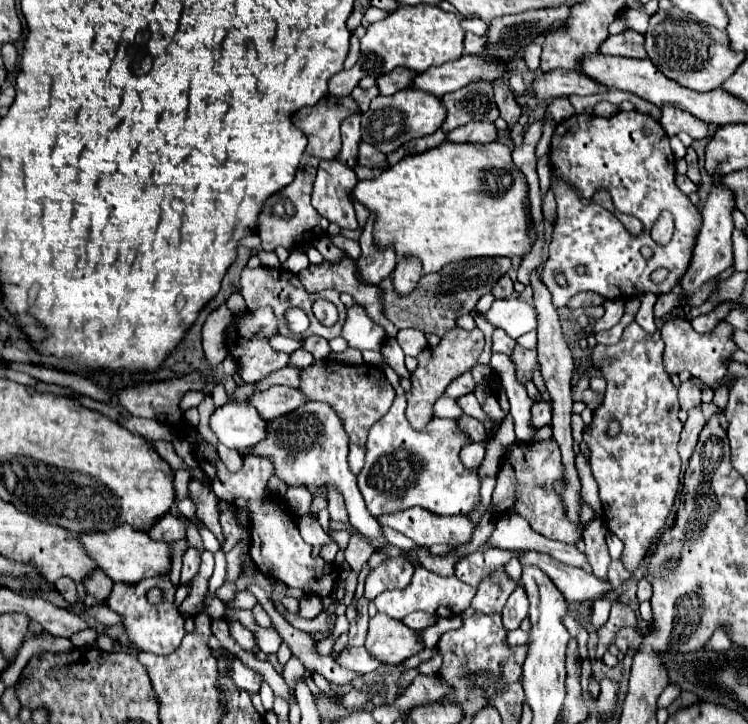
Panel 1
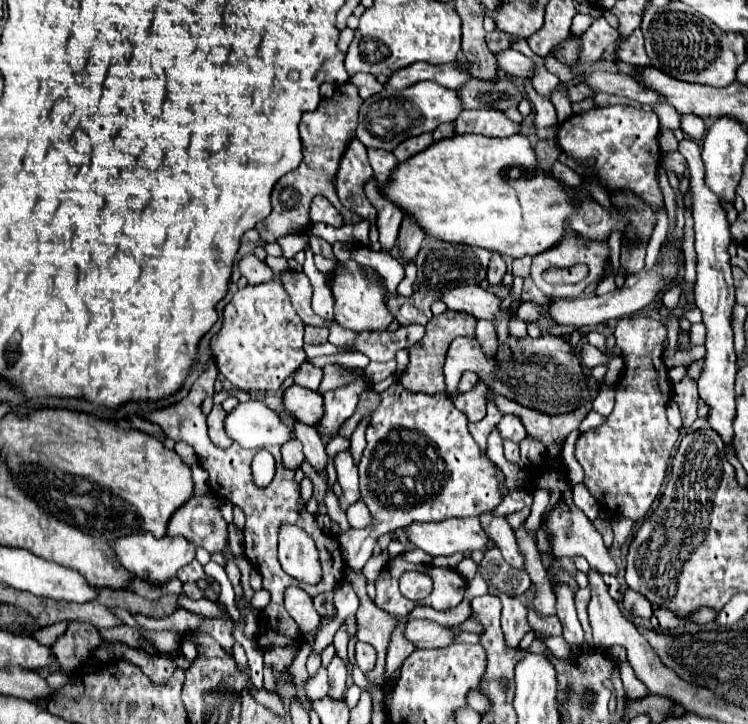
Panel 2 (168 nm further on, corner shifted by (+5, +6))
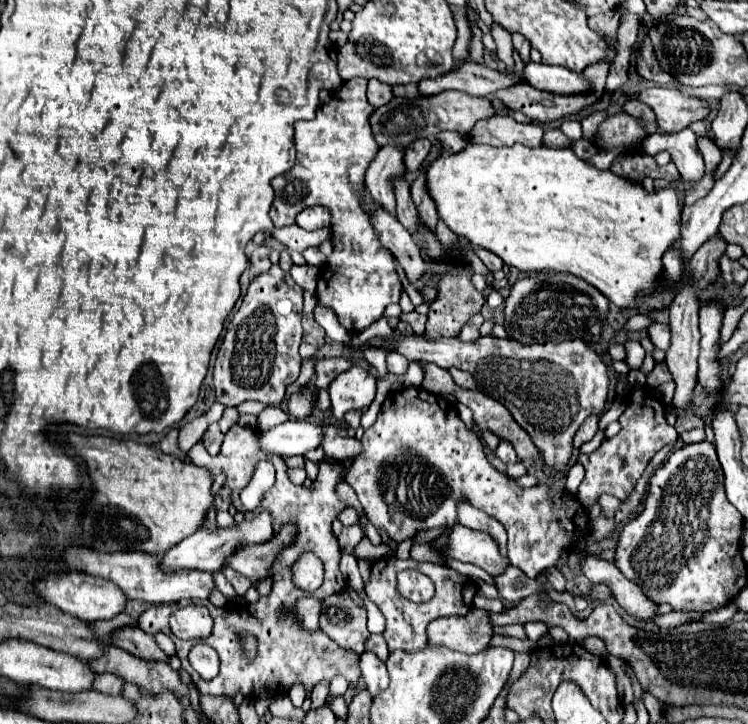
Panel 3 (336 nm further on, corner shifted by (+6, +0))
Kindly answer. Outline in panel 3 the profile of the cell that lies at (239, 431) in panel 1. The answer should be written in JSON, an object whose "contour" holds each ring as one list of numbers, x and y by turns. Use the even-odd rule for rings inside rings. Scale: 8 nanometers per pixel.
{"contour":[[285,421,273,429,259,431,259,443,265,451,277,455,305,455,321,447,323,425,309,421]]}

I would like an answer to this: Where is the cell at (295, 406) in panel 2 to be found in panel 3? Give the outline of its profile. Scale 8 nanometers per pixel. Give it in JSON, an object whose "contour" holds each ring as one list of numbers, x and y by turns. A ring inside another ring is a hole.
{"contour":[[323,425,323,433,327,435,327,439,323,441,323,449,329,459,337,463,347,463,347,461,355,461,363,453,361,441,349,437,345,427]]}

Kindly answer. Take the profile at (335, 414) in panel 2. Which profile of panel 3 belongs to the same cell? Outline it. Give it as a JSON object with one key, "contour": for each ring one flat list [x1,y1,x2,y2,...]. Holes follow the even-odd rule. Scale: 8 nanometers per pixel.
{"contour":[[359,365,341,373,327,389,331,397,333,417,341,423,347,411,367,409,375,399,375,389,377,389,377,379]]}

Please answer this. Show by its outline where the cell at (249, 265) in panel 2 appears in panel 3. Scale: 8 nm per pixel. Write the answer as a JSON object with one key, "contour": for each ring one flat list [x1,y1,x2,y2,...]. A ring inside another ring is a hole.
{"contour":[[257,247,253,253,251,253,251,267,253,267,253,271,259,275,259,273,263,273,263,271,267,271,269,269,269,249,267,247]]}

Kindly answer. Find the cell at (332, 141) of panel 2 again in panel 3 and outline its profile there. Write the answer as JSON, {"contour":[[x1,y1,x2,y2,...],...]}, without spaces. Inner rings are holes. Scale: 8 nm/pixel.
{"contour":[[349,79,333,93,329,103,317,107,317,117,313,121,295,123,297,161,287,173,271,181,275,201,269,211,275,227,295,224,295,217,307,207,323,205,331,211,334,250,327,258,325,271,319,273,315,297,337,315,347,331,353,329,353,335,381,319,385,307,397,303,403,291,393,255,381,245,371,223,371,211,361,203,365,171,377,155,377,141,369,123,375,107,369,105,365,89,367,79]]}

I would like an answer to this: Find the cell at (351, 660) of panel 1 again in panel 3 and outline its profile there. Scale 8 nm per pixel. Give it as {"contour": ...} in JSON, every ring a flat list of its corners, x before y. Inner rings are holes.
{"contour":[[365,651,361,655,361,675,363,675,363,681,365,681,365,687,367,691,375,697,379,695,381,691,385,691,389,687,389,673,387,673,387,667,385,663,371,651]]}

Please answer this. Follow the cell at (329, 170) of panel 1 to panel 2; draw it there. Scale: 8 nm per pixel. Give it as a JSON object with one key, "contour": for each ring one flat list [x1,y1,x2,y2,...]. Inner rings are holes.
{"contour":[[320,195,312,199,310,217,312,217,314,223,322,221,322,223,328,223,328,225,334,225,334,227,342,227,344,225,344,219,342,219,340,211,327,198]]}

